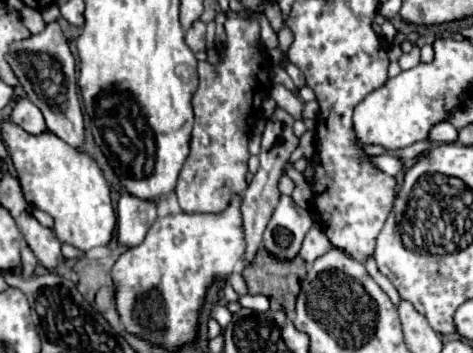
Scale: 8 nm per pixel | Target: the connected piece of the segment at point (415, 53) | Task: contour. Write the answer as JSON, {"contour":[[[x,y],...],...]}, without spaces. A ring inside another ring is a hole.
{"contour":[[[414,46],[408,54],[402,54],[402,58],[400,58],[398,62],[400,62],[400,68],[402,68],[402,70],[408,70],[408,68],[420,64],[420,48]]]}

